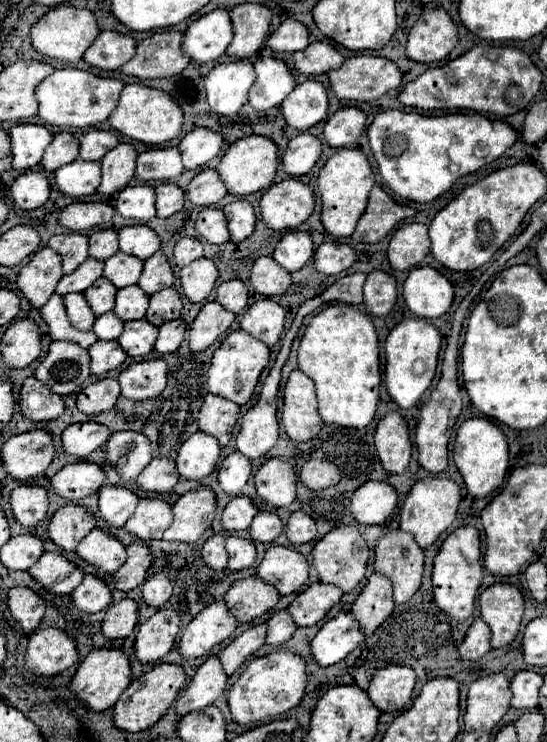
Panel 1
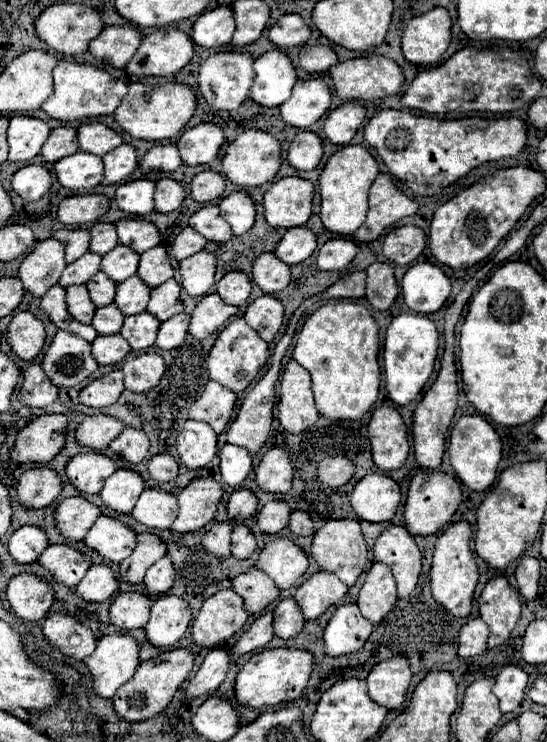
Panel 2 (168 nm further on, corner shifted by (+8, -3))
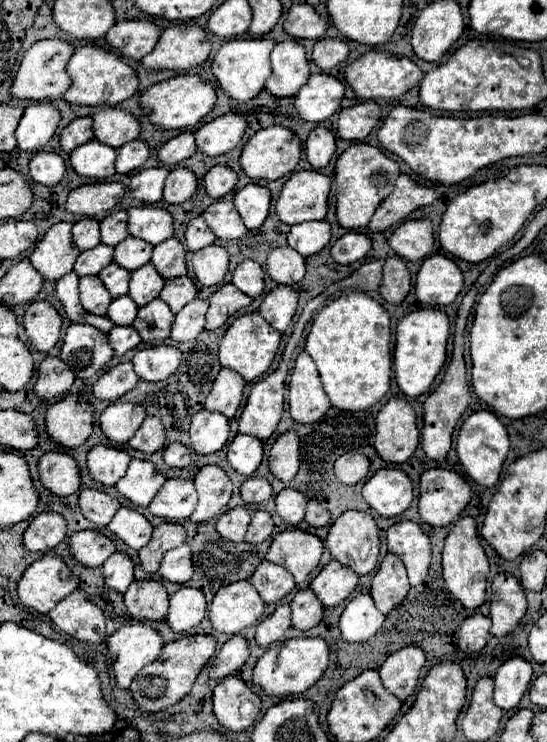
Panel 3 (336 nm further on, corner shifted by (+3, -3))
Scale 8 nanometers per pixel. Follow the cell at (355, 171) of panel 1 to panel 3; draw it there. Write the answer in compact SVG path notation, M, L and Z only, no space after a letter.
M351 144L335 166L335 188L337 188L337 218L343 228L361 230L367 228L377 206L393 192L393 184L401 174L399 164L389 158L381 148L371 144Z

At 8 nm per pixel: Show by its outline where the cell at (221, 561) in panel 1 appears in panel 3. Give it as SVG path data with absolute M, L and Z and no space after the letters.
M243 504L227 510L217 520L217 532L231 542L241 542L245 538L247 526L251 524L251 510Z

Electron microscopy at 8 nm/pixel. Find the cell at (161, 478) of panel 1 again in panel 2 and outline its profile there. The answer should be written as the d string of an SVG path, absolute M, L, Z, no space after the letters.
M158 454L150 458L148 474L150 474L150 480L156 484L172 482L178 476L178 462L170 454Z

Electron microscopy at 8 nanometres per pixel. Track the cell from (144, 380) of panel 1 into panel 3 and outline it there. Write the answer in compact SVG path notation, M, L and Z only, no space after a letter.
M159 344L151 348L137 350L133 356L133 366L139 378L147 382L167 380L181 362L181 350L175 346Z

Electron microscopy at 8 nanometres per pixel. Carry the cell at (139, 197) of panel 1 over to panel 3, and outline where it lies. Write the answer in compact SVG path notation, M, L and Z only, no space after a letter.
M159 166L159 168L147 168L139 170L131 182L129 182L129 192L135 200L141 200L145 204L155 204L163 198L163 184L169 174L169 168Z

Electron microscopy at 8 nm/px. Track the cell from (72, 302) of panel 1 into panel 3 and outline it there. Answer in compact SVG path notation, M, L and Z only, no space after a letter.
M85 276L79 280L79 292L81 292L81 304L85 306L87 312L105 316L107 308L111 304L109 292L103 288L99 276Z

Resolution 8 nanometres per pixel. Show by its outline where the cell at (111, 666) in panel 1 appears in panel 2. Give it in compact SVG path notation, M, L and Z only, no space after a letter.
M130 634L104 636L92 656L84 658L100 698L112 698L138 668L138 644Z

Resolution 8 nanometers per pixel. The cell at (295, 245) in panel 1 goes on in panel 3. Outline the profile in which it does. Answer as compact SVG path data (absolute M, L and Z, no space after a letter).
M327 220L301 222L289 232L289 246L301 256L311 256L321 252L331 240L331 224Z

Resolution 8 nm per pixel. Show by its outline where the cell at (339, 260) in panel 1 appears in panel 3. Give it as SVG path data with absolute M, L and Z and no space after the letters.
M347 232L331 246L331 256L339 264L353 264L361 260L369 248L371 238L365 232Z

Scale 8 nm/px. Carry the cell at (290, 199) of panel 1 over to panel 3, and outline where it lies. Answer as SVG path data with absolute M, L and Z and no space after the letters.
M319 170L295 172L281 188L275 206L279 220L289 226L307 220L323 220L327 216L329 192L331 178Z

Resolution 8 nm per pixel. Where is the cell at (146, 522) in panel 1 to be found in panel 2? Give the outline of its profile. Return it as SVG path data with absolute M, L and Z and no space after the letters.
M146 490L140 494L132 518L152 530L168 530L172 520L178 514L178 502L168 492Z

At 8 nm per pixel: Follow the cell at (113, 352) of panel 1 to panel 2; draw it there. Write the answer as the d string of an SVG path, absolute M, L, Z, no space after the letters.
M120 334L112 336L98 336L92 342L92 356L98 362L98 366L110 366L120 362L130 352L128 342Z

